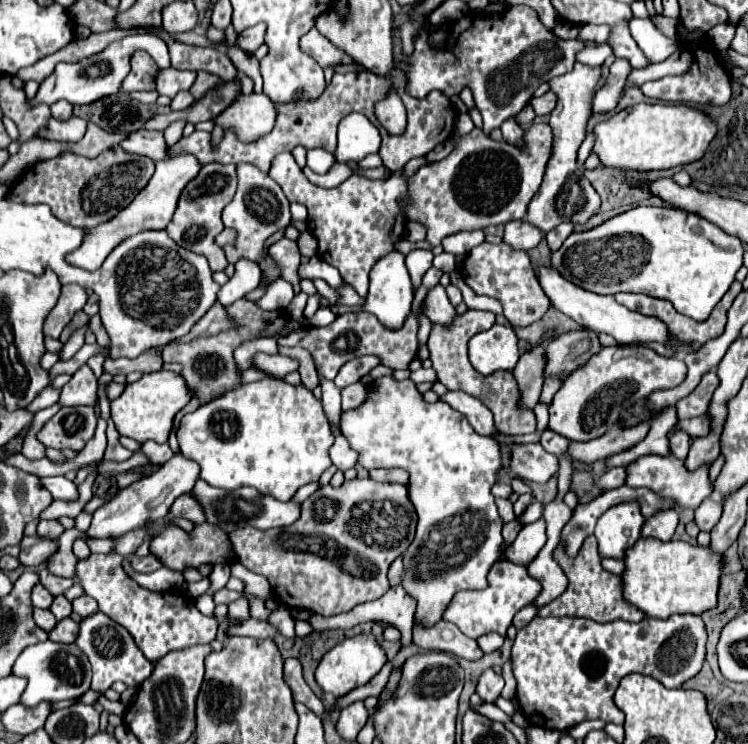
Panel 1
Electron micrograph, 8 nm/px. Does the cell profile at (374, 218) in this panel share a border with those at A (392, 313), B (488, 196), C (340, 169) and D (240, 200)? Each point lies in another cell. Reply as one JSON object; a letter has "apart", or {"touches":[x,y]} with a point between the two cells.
{"A":{"touches":[372,267]},"B":{"touches":[404,192]},"C":{"touches":[323,186]},"D":{"touches":[279,185]}}

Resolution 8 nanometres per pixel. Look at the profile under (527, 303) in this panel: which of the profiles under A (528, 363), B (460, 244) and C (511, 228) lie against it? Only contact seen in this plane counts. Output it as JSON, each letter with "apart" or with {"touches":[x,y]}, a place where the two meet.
{"A":"apart","B":{"touches":[475,246]},"C":{"touches":[514,248]}}

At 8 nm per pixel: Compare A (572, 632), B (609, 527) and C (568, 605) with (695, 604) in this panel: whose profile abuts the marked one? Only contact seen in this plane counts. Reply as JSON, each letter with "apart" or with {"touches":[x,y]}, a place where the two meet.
{"A":{"touches":[673,614]},"B":{"touches":[630,547]},"C":{"touches":[628,600]}}

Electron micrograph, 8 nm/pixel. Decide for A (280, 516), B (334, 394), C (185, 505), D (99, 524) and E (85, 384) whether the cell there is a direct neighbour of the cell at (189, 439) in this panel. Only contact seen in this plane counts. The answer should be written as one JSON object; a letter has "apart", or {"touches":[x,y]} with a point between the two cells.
{"A":{"touches":[245,486]},"B":{"touches":[323,413]},"C":"apart","D":{"touches":[192,460]},"E":"apart"}

